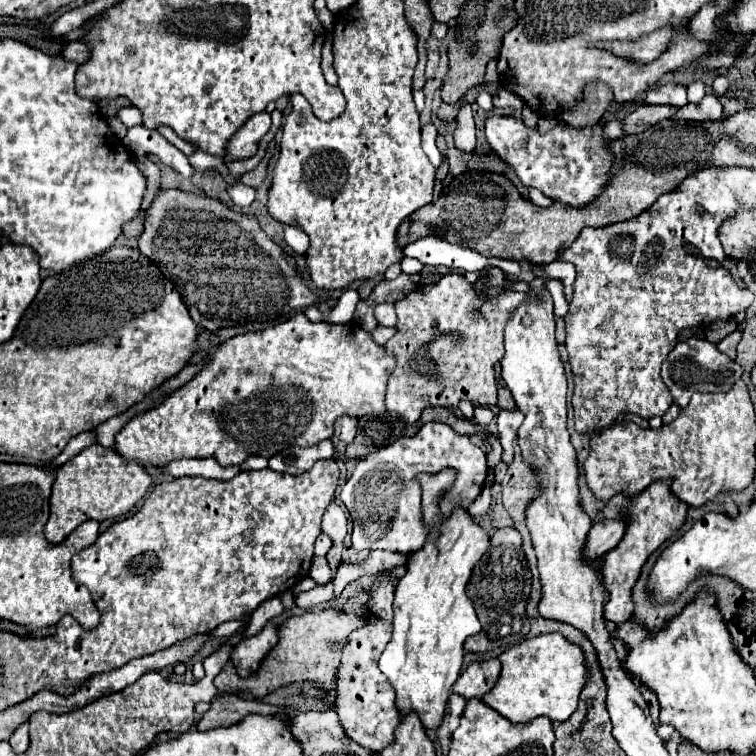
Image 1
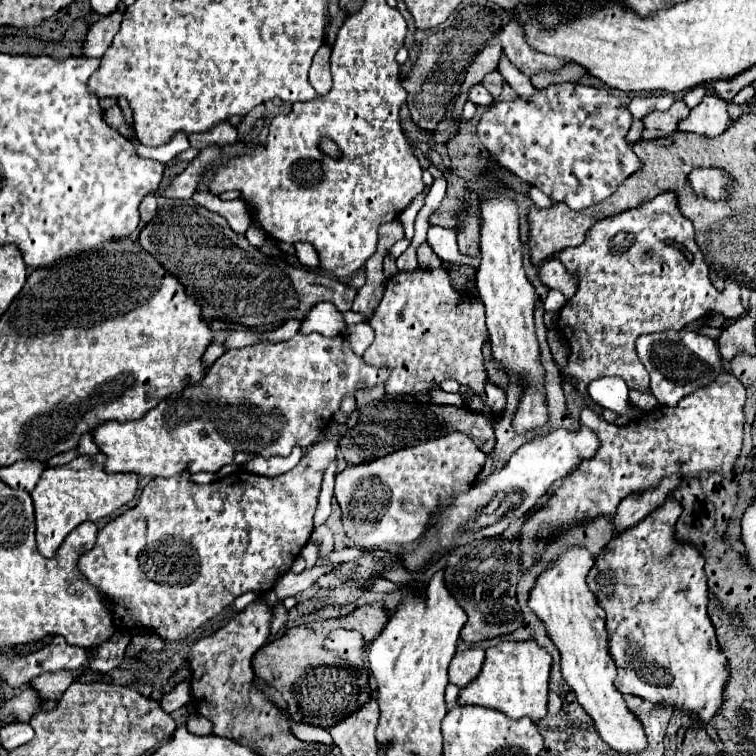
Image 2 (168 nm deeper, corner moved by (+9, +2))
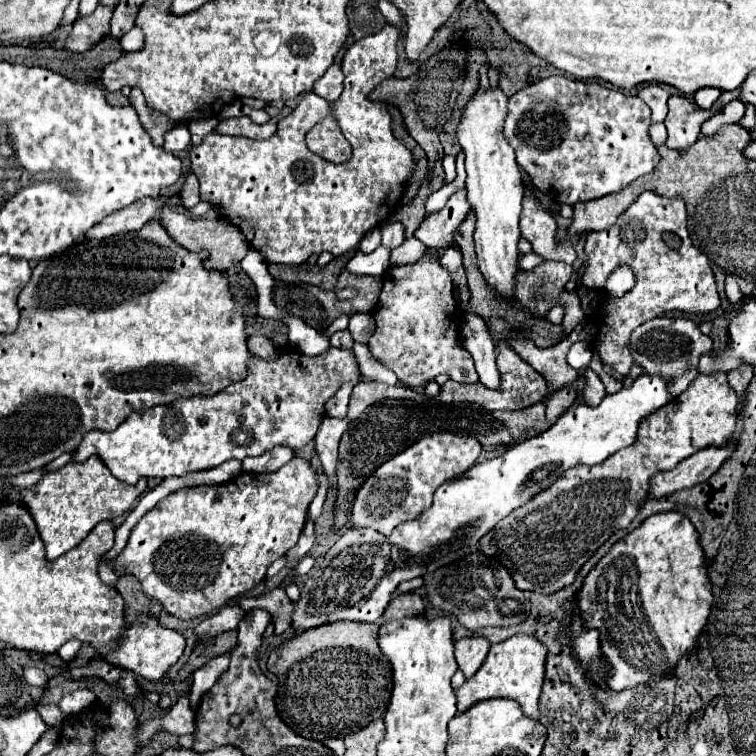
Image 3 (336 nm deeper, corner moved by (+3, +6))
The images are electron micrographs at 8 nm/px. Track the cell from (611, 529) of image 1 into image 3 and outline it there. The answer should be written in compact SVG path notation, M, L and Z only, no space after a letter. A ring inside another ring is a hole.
M729 440L727 446L723 448L707 448L703 452L697 452L695 456L683 460L683 464L677 464L677 468L673 470L657 472L651 478L651 488L647 498L663 498L677 490L705 482L731 456L731 450L733 450L733 440Z

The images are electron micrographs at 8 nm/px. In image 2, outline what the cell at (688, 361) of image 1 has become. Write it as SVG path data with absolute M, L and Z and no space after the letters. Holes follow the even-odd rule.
M665 330L665 332L645 334L637 338L635 352L651 376L653 396L659 400L659 404L665 406L677 406L677 402L683 396L707 386L723 370L715 342L709 336L697 332Z

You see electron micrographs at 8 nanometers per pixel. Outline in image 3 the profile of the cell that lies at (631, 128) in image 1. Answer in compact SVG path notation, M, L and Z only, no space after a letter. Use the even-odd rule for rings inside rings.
M675 94L669 98L669 114L665 118L667 126L667 148L689 148L699 138L699 126L707 116L715 114L715 108L701 110L689 96Z

